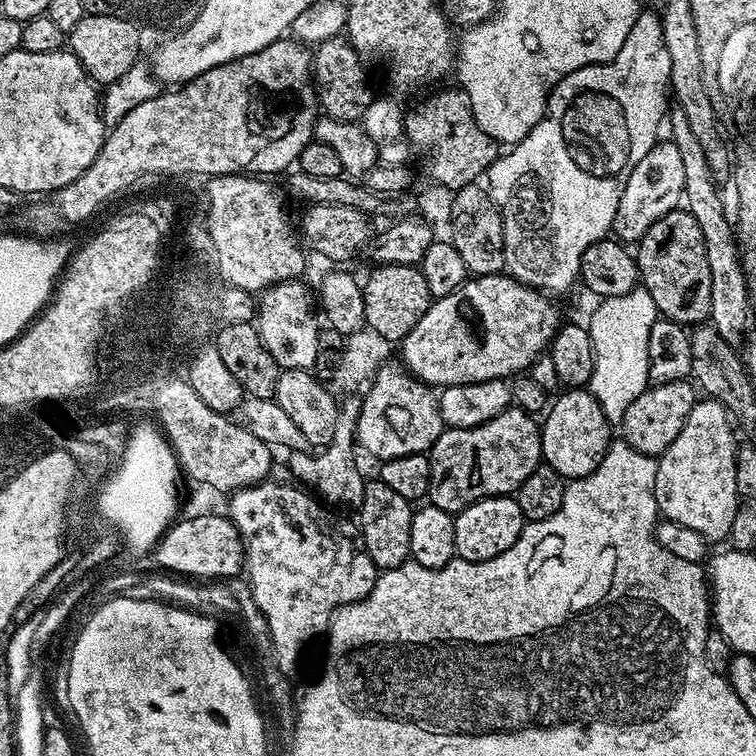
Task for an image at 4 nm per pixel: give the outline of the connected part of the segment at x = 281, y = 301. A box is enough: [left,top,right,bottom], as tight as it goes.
[258,278,322,370]

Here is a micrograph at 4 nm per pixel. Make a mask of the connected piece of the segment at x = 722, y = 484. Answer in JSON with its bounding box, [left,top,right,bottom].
[656,398,738,541]

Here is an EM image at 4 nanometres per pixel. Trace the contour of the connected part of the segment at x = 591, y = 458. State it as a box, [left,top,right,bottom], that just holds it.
[540,387,613,481]

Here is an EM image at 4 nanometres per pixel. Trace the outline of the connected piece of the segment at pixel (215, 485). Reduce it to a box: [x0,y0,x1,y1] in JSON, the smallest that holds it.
[154,388,274,494]

